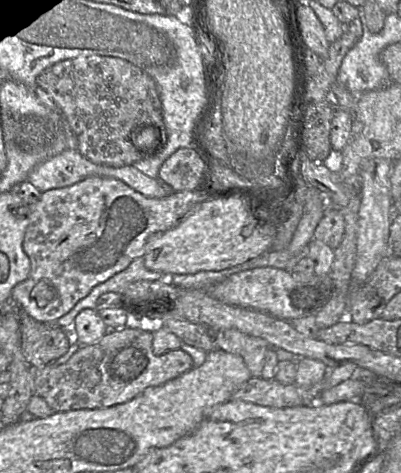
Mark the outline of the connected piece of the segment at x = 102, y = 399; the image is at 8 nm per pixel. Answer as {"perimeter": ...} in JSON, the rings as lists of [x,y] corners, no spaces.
{"perimeter":[[[138,328],[110,329],[94,344],[81,346],[65,363],[35,368],[34,394],[44,399],[54,412],[106,408],[128,402],[145,390],[175,379],[193,367],[190,355],[180,349],[155,355],[153,337],[152,331]]]}

